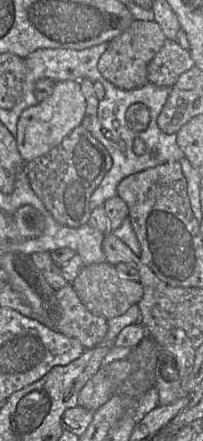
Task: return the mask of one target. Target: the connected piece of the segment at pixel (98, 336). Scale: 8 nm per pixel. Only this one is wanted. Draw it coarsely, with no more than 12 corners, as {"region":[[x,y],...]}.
{"region":[[72,284],[56,291],[55,331],[85,348],[102,344],[107,319],[81,302]]}

